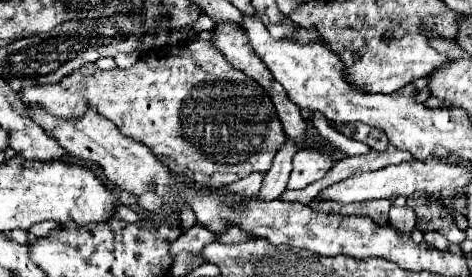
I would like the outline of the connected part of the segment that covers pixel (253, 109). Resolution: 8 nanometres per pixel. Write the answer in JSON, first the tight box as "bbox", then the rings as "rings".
{"bbox":[17,41,287,187],"rings":[[[189,41],[189,45],[155,47],[139,55],[131,69],[101,71],[95,63],[87,63],[81,69],[65,75],[57,85],[35,85],[17,93],[25,103],[39,103],[55,117],[77,117],[85,113],[85,101],[97,109],[103,117],[113,121],[125,137],[135,137],[143,145],[155,149],[159,157],[167,157],[173,169],[179,169],[183,177],[199,185],[223,187],[239,181],[251,173],[267,173],[271,169],[275,153],[287,141],[281,121],[267,93],[257,81],[251,81],[245,73],[237,71],[211,41]]]}

